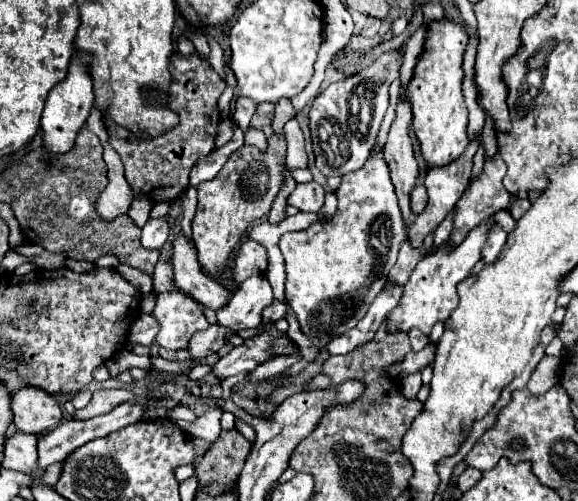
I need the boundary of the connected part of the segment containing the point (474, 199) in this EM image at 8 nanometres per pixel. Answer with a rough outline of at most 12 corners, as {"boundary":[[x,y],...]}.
{"boundary":[[499,155],[457,203],[453,245],[479,221],[507,207],[507,165]]}

